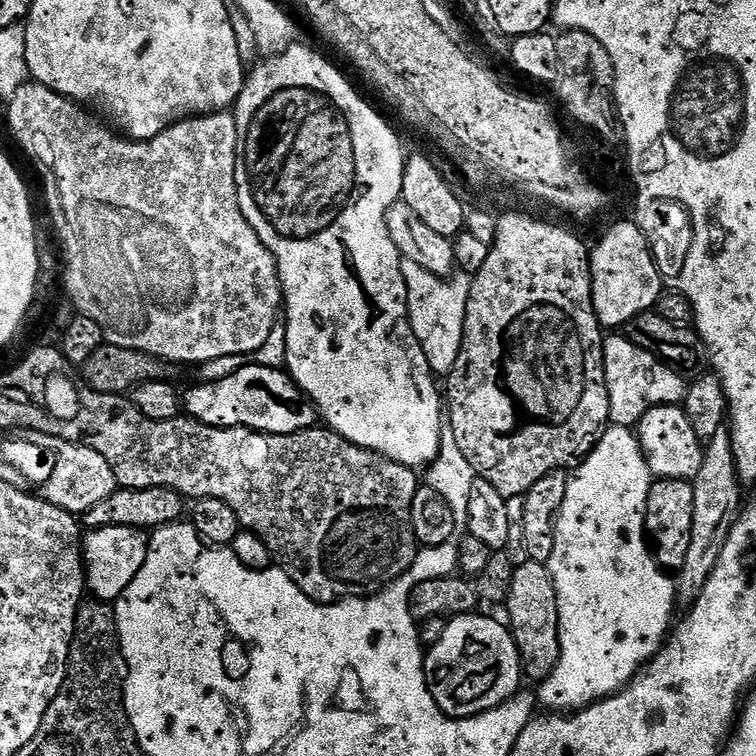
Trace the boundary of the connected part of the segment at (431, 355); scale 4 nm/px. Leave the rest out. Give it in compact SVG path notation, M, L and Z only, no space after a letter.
M401 259L400 269L406 278L408 321L414 330L414 338L418 338L432 373L440 378L447 377L454 370L454 362L458 362L458 354L462 350L471 279L464 274L456 274L451 278L436 276L418 262L406 259Z

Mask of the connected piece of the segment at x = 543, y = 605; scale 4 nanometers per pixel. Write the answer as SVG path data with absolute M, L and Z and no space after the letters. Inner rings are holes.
M527 559L524 563L513 567L510 594L506 601L507 608L506 623L512 629L512 637L516 640L523 675L527 679L529 676L533 682L545 680L554 670L554 666L558 666L560 657L558 598L547 564Z

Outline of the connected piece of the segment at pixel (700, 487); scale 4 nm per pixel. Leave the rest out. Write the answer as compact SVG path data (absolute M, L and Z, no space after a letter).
M727 427L720 428L718 434L714 434L714 438L704 444L702 470L698 470L691 485L694 490L694 526L690 526L690 547L686 549L686 562L682 562L674 580L676 602L680 606L691 606L698 594L702 594L702 586L706 586L710 574L714 574L714 566L718 566L718 554L722 554L722 546L726 546L726 538L742 511L742 481L736 473L732 434Z

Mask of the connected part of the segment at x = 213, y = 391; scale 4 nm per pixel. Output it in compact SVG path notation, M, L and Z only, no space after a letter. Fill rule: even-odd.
M245 363L244 368L221 381L194 384L188 393L183 393L183 411L191 419L215 428L250 428L253 432L281 436L313 427L318 420L316 405L304 395L283 367L267 368Z

